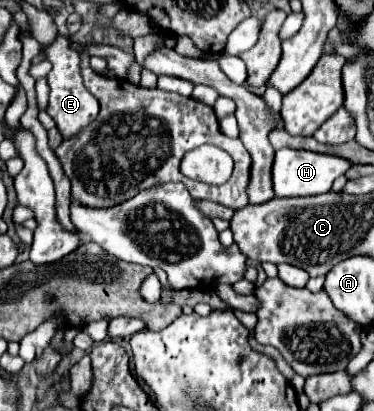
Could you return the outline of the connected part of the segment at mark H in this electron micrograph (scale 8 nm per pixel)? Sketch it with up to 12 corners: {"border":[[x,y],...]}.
{"border":[[282,148],[274,192],[316,196],[352,164],[340,156]]}

